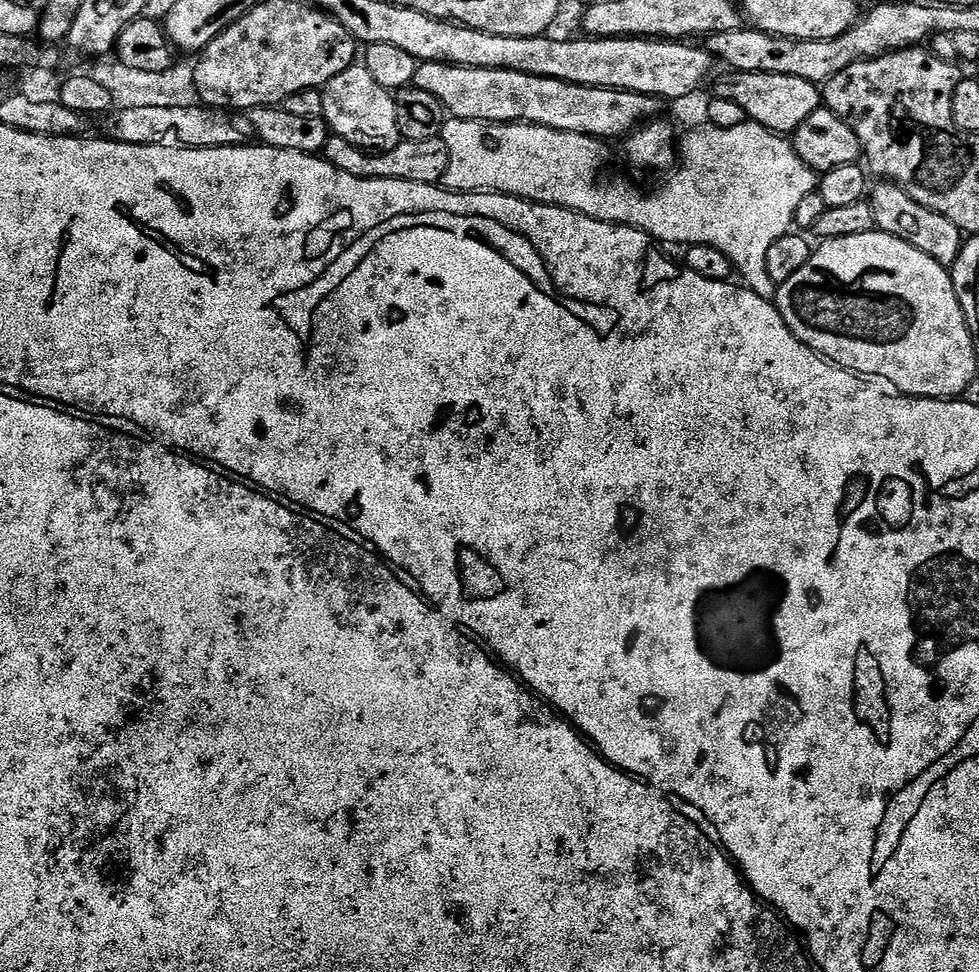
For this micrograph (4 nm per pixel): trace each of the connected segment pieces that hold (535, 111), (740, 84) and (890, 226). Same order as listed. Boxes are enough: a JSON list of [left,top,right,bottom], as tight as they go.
[[414,60,662,142],[716,71,822,134],[870,182,962,269]]

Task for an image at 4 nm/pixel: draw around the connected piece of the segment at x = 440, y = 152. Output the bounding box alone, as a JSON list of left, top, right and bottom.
[322,135,450,185]

